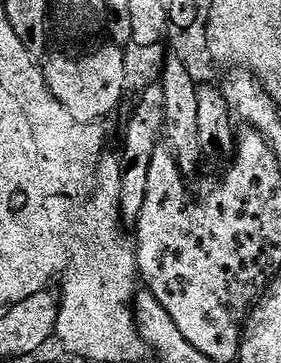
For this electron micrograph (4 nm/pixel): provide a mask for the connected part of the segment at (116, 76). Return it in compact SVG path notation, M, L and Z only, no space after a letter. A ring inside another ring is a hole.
M107 44L100 46L93 54L84 54L81 58L67 58L60 54L48 63L43 63L44 81L48 84L48 91L59 100L75 118L80 119L83 114L93 114L97 120L104 117L119 104L126 93L126 64L124 50L119 45Z

